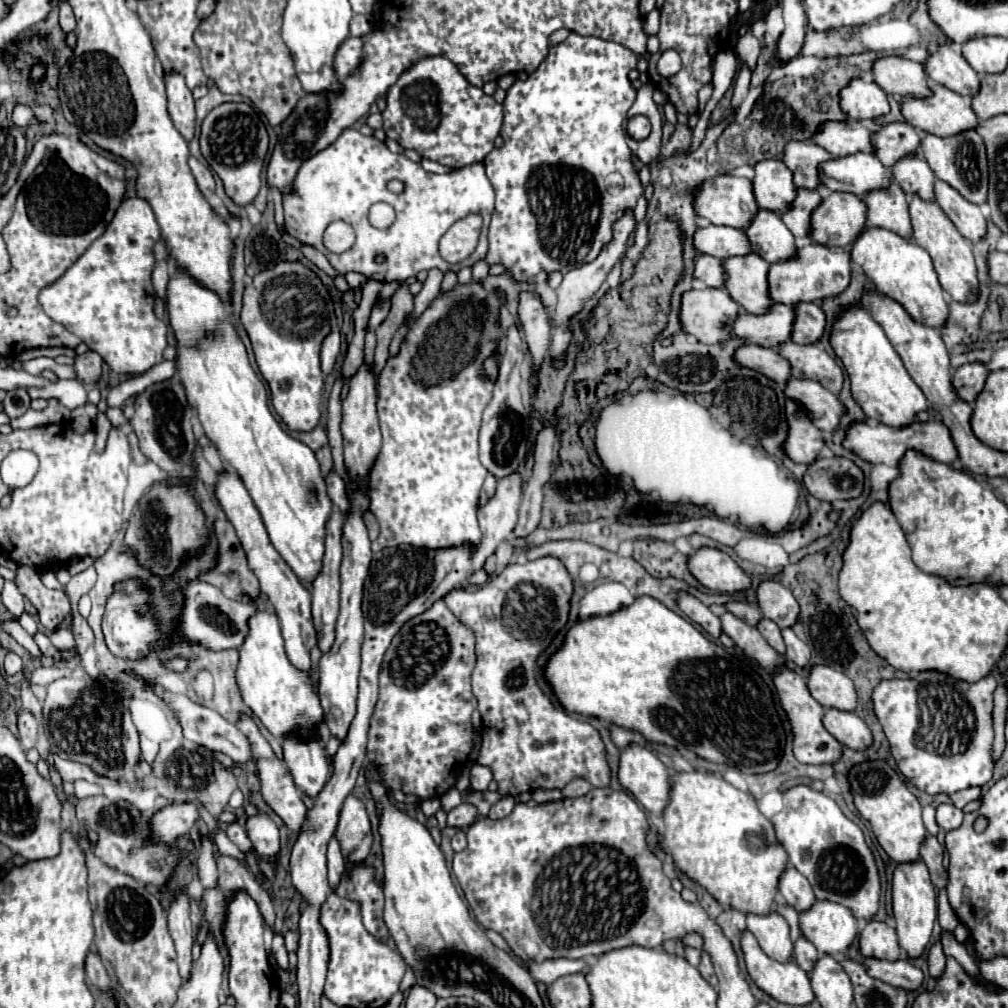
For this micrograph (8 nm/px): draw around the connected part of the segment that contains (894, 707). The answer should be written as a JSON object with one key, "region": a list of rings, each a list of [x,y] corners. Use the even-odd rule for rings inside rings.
{"region":[[[923,671],[911,679],[881,681],[873,691],[875,715],[889,739],[891,755],[897,761],[897,769],[917,789],[937,795],[951,795],[969,787],[983,787],[993,775],[993,691],[999,681],[995,675],[983,677],[977,683],[963,683],[945,673]]]}

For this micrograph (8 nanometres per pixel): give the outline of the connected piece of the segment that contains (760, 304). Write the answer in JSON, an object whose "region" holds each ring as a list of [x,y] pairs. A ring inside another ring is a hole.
{"region":[[[757,253],[745,257],[725,259],[725,269],[729,275],[727,291],[739,303],[745,313],[763,315],[771,309],[773,301],[767,293],[767,269],[769,263]]]}

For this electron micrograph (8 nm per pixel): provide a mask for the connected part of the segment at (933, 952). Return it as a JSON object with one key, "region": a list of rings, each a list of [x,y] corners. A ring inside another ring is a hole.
{"region":[[[935,941],[931,945],[929,955],[927,955],[927,963],[929,963],[929,975],[939,979],[943,975],[943,969],[945,969],[945,953],[943,953],[941,941]]]}

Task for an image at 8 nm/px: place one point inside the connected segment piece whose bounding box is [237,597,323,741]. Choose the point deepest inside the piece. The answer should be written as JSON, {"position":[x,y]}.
{"position":[285,700]}

